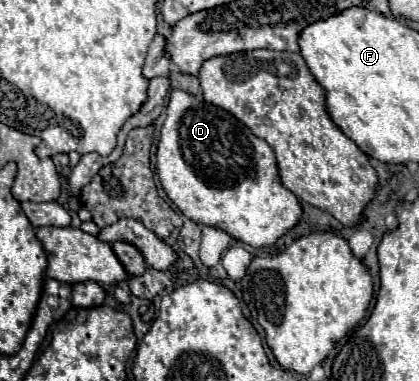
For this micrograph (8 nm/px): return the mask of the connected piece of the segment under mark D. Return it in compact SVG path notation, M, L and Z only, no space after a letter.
M182 89L170 91L166 121L162 125L160 141L156 147L156 171L162 189L188 219L202 225L218 227L234 239L252 247L272 245L290 227L294 227L302 215L302 207L296 195L280 183L274 151L270 149L270 145L264 139L256 137L228 111L206 103L202 97L196 97Z

